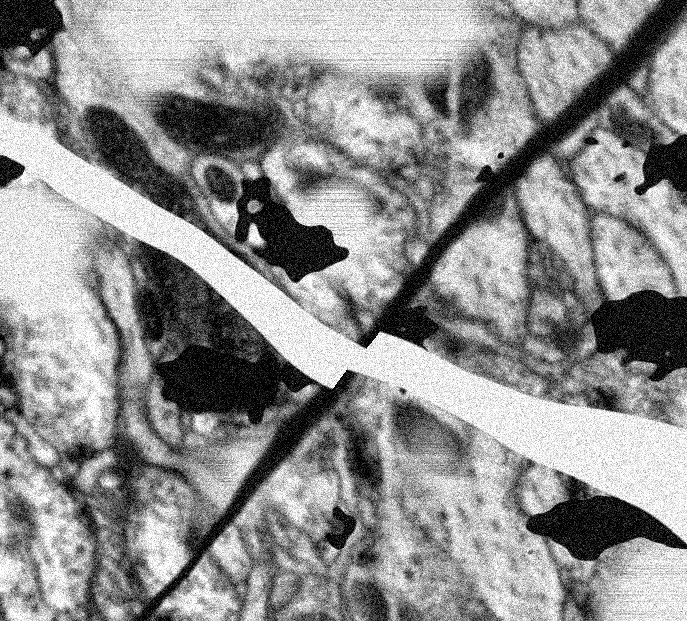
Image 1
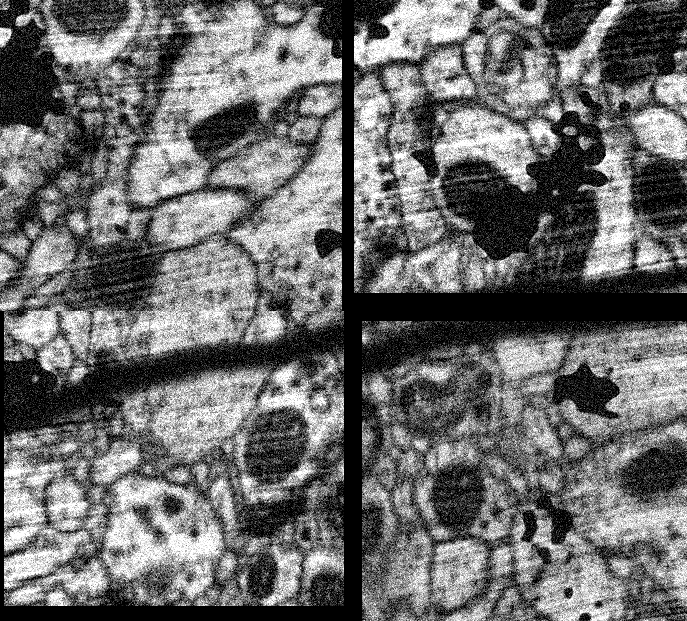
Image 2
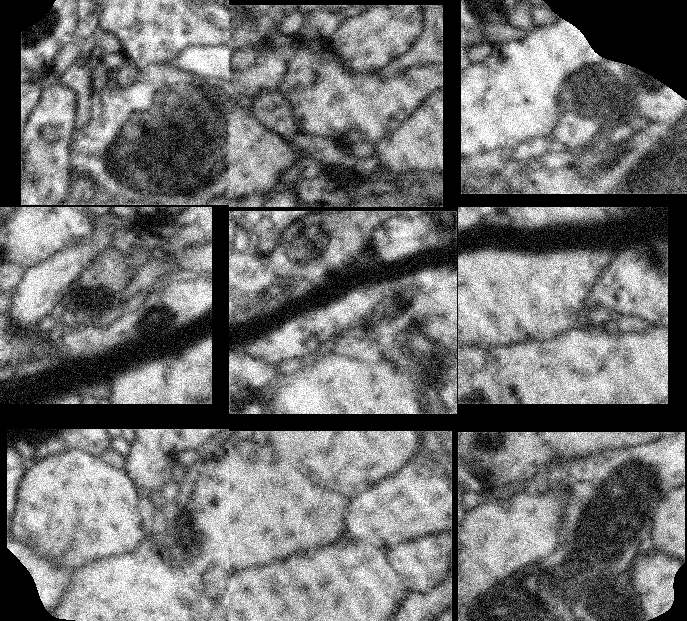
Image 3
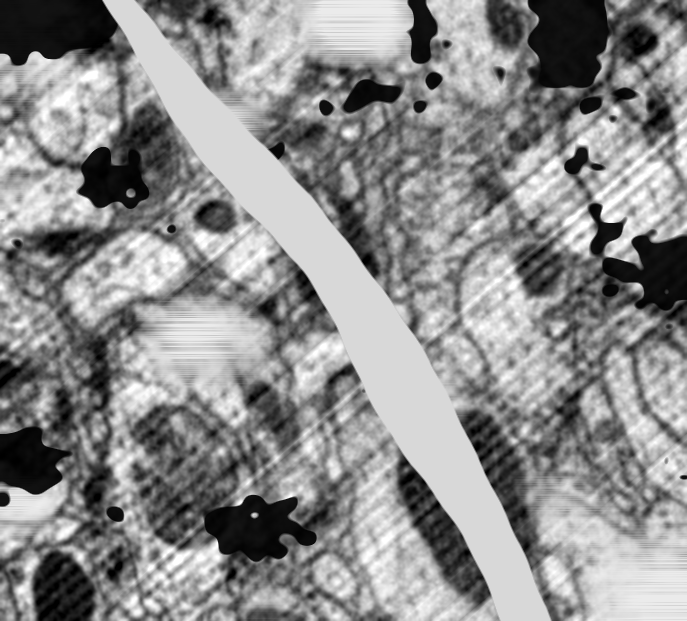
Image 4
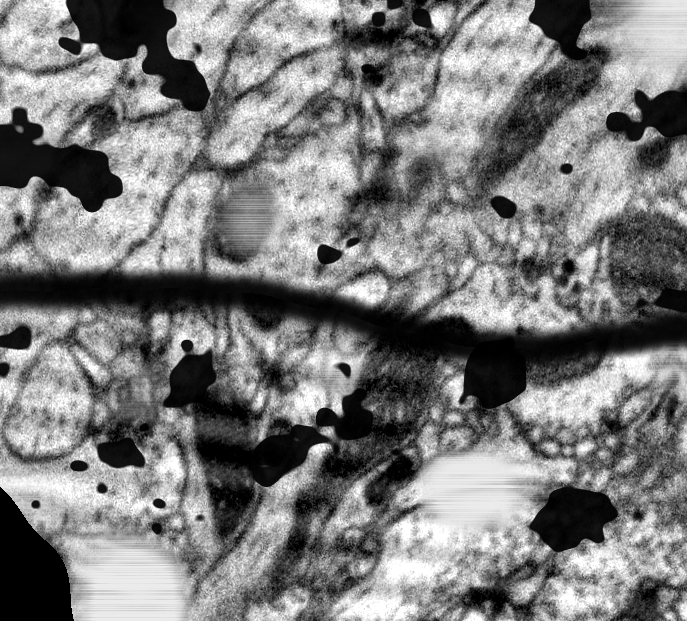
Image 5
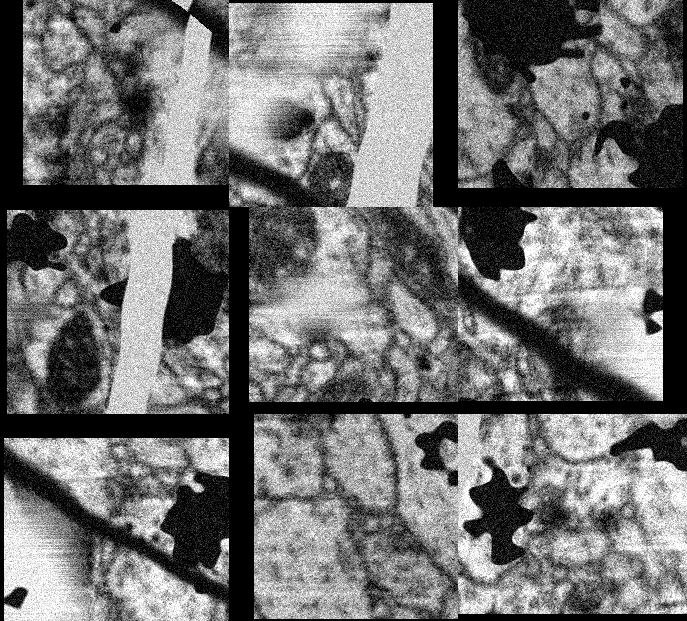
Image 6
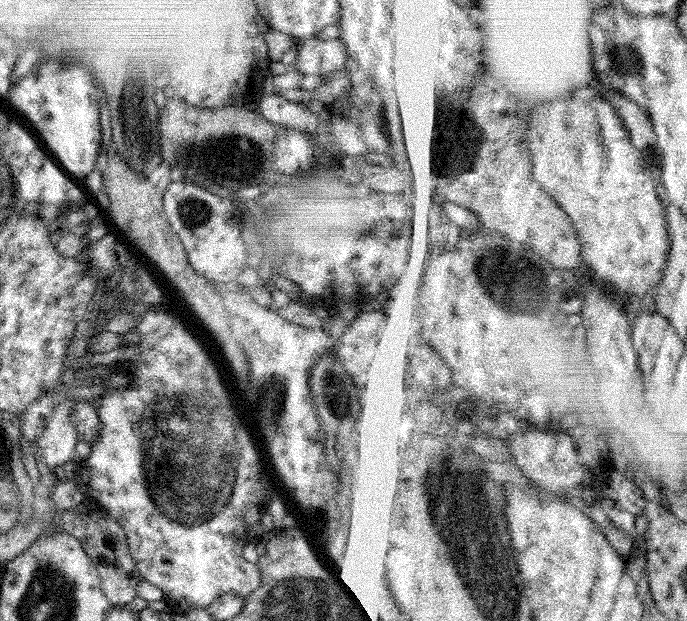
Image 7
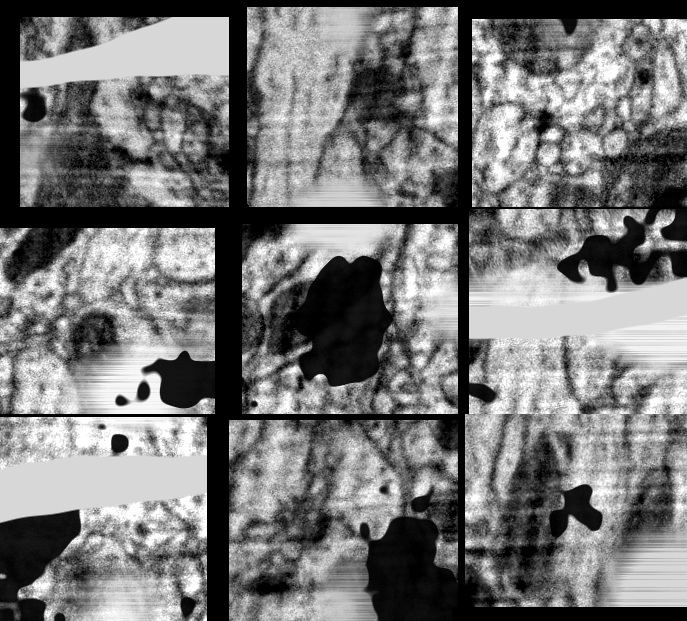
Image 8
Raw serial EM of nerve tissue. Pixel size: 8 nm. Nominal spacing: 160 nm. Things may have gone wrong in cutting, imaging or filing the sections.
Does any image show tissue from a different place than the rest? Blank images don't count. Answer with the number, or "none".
2

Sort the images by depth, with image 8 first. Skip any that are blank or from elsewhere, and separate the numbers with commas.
8, 6, 4, 7, 5, 1, 3

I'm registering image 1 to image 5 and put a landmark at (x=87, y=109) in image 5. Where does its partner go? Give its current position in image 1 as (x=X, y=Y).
(x=626, y=96)

